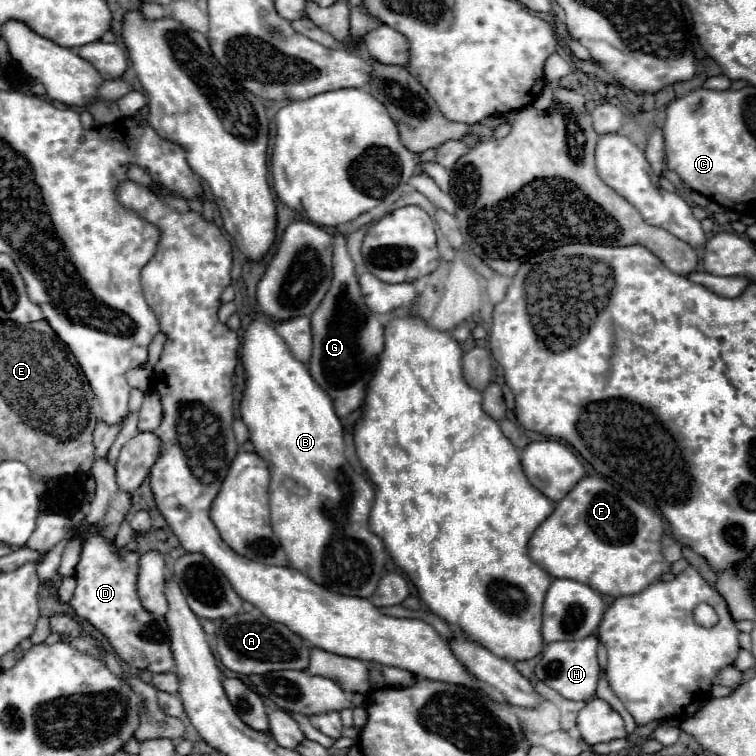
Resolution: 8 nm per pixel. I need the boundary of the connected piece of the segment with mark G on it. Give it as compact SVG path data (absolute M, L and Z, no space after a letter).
M334 229L334 277L320 307L312 313L314 351L310 359L312 379L332 397L336 415L348 417L366 397L366 387L376 373L378 357L384 351L384 325L360 295L358 271L346 249L346 239L340 229Z

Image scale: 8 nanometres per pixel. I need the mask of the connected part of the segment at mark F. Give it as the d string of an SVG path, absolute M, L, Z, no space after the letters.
M584 477L560 503L556 503L554 513L534 531L528 541L528 551L530 559L546 569L552 577L576 579L580 583L588 583L598 593L620 597L646 589L648 585L656 583L660 575L670 571L670 563L660 551L662 533L664 523L648 505L618 491L600 477Z

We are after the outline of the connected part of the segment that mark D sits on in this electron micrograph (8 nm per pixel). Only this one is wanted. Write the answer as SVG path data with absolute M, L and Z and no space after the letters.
M98 529L86 531L84 551L76 567L76 591L70 599L76 615L92 623L102 635L108 637L116 653L138 669L148 669L152 673L168 673L174 669L174 659L170 653L170 633L164 617L154 617L144 611L136 593L138 575L138 555L126 553L124 549L116 553L114 545L108 543Z

